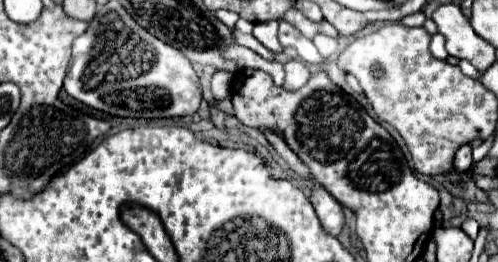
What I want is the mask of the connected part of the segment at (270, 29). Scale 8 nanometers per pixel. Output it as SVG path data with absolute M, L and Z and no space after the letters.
M263 22L263 24L255 24L253 28L253 36L267 48L271 50L273 54L281 54L283 52L283 46L277 38L277 24L279 22Z

